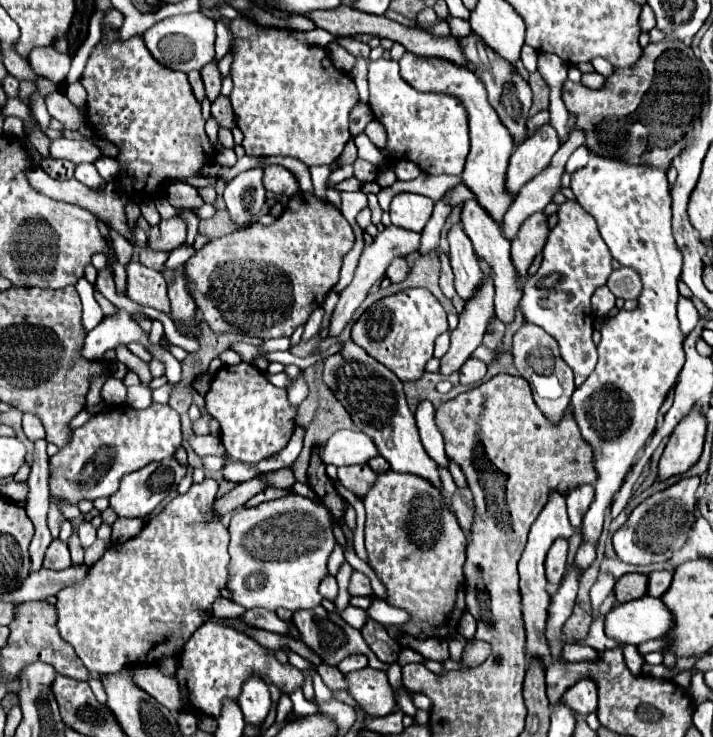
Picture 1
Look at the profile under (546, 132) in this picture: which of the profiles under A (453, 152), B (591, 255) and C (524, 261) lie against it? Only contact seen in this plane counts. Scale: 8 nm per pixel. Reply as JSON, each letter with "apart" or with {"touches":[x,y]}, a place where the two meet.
{"A":"apart","B":"apart","C":"apart"}

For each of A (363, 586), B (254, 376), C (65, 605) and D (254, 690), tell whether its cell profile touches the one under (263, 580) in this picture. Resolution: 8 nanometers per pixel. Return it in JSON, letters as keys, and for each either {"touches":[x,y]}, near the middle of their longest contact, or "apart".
{"A":"apart","B":"apart","C":{"touches":[229,556]},"D":"apart"}

